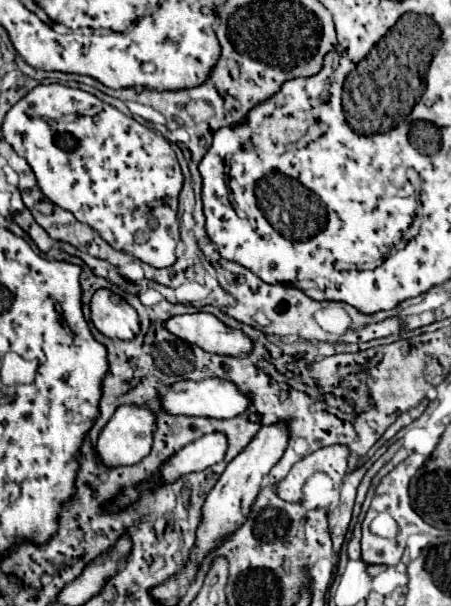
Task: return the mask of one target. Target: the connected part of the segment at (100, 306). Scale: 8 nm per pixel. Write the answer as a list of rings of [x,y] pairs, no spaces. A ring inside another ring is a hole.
[[[96,290],[90,310],[94,326],[108,338],[132,340],[140,330],[136,310],[110,290]]]

